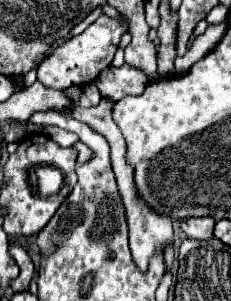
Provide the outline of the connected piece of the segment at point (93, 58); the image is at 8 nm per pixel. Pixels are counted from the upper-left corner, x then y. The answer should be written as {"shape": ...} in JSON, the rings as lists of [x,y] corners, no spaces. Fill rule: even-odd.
{"shape":[[[99,16],[87,30],[83,30],[79,36],[67,40],[63,46],[55,48],[55,52],[47,60],[43,60],[43,64],[37,70],[37,80],[41,84],[45,84],[47,88],[57,88],[57,90],[63,90],[69,86],[83,86],[85,70],[89,74],[89,68],[97,66],[97,68],[91,68],[91,72],[95,70],[99,76],[99,72],[103,68],[111,66],[111,60],[115,56],[119,40],[125,32],[127,32],[127,18],[125,16],[117,16],[117,18]]]}

